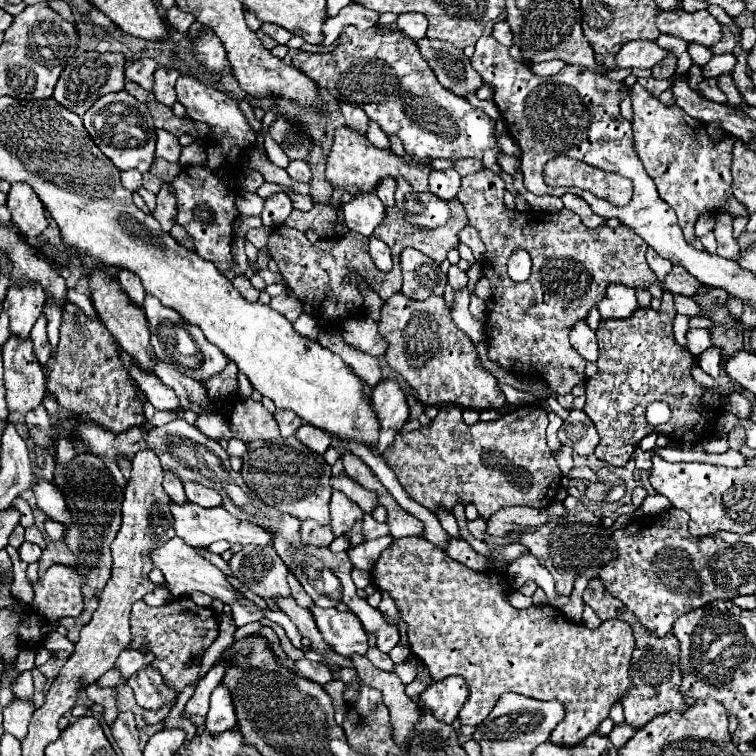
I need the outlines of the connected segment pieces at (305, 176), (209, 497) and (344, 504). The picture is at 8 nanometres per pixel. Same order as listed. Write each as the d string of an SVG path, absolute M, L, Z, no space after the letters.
M291 160L286 171L297 182L309 182L312 178L312 173L307 163L302 160Z
M185 483L185 493L187 499L199 507L219 507L221 505L221 497L219 493L215 493L213 489L201 485L201 483Z
M333 491L331 529L333 529L335 537L345 535L353 527L353 523L361 517L363 517L363 511L359 509L357 503L351 503L351 499L347 499L347 495L343 495L341 491Z

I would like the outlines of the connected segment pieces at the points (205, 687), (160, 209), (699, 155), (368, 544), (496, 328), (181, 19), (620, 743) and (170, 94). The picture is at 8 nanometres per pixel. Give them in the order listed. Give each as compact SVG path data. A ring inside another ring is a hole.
M217 665L217 667L213 667L213 669L199 681L193 697L191 697L191 699L187 701L187 705L185 705L185 713L189 713L189 715L201 715L201 717L207 715L211 693L213 693L213 689L219 685L223 673L225 673L225 667Z
M161 183L161 189L157 193L157 209L153 211L153 217L161 223L163 231L169 231L175 223L175 215L177 215L175 189L171 183Z
M643 85L633 87L633 139L635 149L643 161L645 171L657 183L661 199L673 207L679 219L679 227L687 243L695 239L693 227L703 213L719 213L725 205L727 213L733 217L747 217L745 205L737 203L731 193L729 165L735 137L723 135L715 141L707 133L707 125L689 117L677 105L663 105L655 95L651 95Z
M387 535L387 537L379 537L379 539L373 539L373 541L363 541L361 545L357 545L355 549L349 551L349 557L351 557L351 563L357 567L357 569L363 569L363 571L371 571L371 567L375 565L375 559L381 555L381 551L393 543L393 537Z
M481 169L473 175L463 177L457 199L463 203L467 211L469 225L473 225L479 231L481 241L487 247L483 273L491 281L491 311L487 311L487 323L485 323L485 345L489 361L493 361L497 367L509 371L515 377L543 379L559 395L571 393L571 389L577 383L585 381L587 361L581 359L579 353L571 347L569 331L577 321L583 321L587 313L603 299L609 283L623 283L633 289L649 289L651 285L659 285L663 291L669 291L673 295L681 293L685 297L691 297L695 287L699 285L699 281L679 265L675 265L673 271L663 281L659 281L645 261L647 243L643 243L643 239L639 239L639 235L635 235L635 231L631 231L625 225L619 225L615 229L607 225L589 229L583 227L579 215L569 209L561 209L557 213L517 211L517 209L509 211L503 203L503 179L493 171ZM519 247L525 249L533 259L533 273L523 283L515 283L511 277L507 277L507 259Z
M179 7L169 9L169 11L167 11L167 19L169 19L169 25L173 27L173 31L177 31L177 33L181 33L181 35L185 35L187 29L189 29L189 25L195 21L195 17L193 17L191 13L181 11Z
M619 725L619 727L615 727L613 731L611 731L611 735L609 735L609 739L611 739L611 743L617 747L617 749L621 749L621 747L625 747L625 743L633 737L633 729L629 727L629 725Z
M157 69L155 71L155 99L165 105L173 105L177 101L175 95L175 81L179 79L177 69Z

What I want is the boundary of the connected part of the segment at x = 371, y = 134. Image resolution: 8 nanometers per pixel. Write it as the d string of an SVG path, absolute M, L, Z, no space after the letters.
M369 123L369 129L367 129L367 139L371 145L375 147L383 147L383 149L389 149L391 143L389 143L389 137L383 133L383 129L377 125L377 123Z

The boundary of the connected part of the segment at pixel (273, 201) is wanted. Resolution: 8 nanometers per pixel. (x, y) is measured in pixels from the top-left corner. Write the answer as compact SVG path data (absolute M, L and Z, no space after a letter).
M283 191L275 193L265 199L265 207L261 213L263 225L265 227L279 227L289 217L291 211L293 211L293 205L291 205L291 199L287 197L287 193L283 193Z

